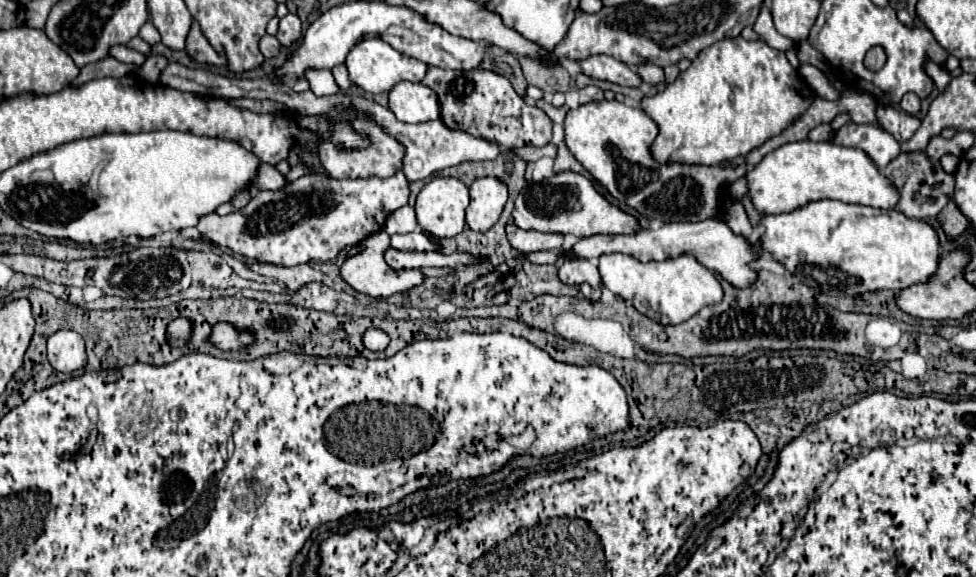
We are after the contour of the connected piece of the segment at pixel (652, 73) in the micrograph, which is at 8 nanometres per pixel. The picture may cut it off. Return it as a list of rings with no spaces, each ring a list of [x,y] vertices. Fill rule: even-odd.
[[[650,62],[640,64],[640,66],[638,66],[638,74],[640,74],[640,78],[642,78],[646,84],[652,84],[652,86],[664,82],[664,72],[662,72],[662,68],[656,66],[656,64],[650,64]]]

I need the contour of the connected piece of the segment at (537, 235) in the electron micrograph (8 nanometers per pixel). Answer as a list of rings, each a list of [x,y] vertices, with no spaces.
[[[514,222],[506,226],[508,242],[518,252],[538,252],[538,250],[562,250],[564,236],[562,234],[544,234],[536,230],[522,230]]]

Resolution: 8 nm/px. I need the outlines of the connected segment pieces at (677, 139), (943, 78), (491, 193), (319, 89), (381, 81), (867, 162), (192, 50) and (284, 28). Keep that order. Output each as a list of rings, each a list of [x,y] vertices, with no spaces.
[[[726,38],[710,48],[704,48],[678,78],[662,92],[648,98],[644,96],[640,108],[658,124],[658,136],[650,146],[654,160],[660,164],[706,164],[718,166],[720,162],[746,156],[750,150],[764,144],[768,138],[780,134],[786,126],[796,122],[812,104],[816,94],[804,84],[800,74],[790,66],[784,52],[770,48],[764,40]]]
[[[926,60],[926,74],[934,80],[934,84],[938,86],[940,92],[946,90],[946,86],[950,82],[950,74],[944,68],[940,68],[938,64],[934,64],[934,60]]]
[[[478,178],[470,186],[470,206],[466,208],[466,224],[474,232],[490,230],[508,200],[506,184],[498,178]]]
[[[308,68],[306,70],[306,80],[310,82],[310,90],[316,96],[332,96],[332,94],[340,92],[340,88],[334,82],[330,70],[314,70],[314,68]]]
[[[370,38],[370,40],[362,40],[360,44],[356,44],[348,56],[346,56],[346,68],[350,74],[350,80],[362,88],[364,92],[370,94],[380,94],[380,92],[388,92],[394,88],[394,84],[408,80],[408,82],[422,82],[428,66],[416,58],[404,56],[398,50],[394,50],[388,42],[380,40],[380,38]]]
[[[788,142],[766,154],[754,168],[746,172],[748,196],[760,214],[782,214],[814,200],[840,200],[872,208],[892,208],[898,192],[884,178],[866,152],[858,148],[836,146],[832,142]]]
[[[192,22],[192,28],[186,38],[186,50],[192,56],[192,60],[196,60],[198,64],[210,64],[210,66],[224,66],[226,64],[226,58],[220,56],[204,38],[198,22]]]
[[[294,14],[284,16],[280,20],[280,28],[278,28],[278,36],[276,36],[280,40],[280,44],[290,48],[294,42],[300,40],[300,36],[302,36],[302,24],[300,24],[298,16],[294,16]]]

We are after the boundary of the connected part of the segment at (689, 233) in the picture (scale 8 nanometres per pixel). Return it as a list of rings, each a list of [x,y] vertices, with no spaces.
[[[702,220],[698,224],[678,224],[670,222],[658,230],[640,230],[634,236],[588,236],[580,238],[570,250],[566,258],[600,258],[602,254],[630,254],[632,258],[640,262],[650,262],[650,260],[674,260],[682,254],[694,256],[702,266],[706,266],[712,272],[718,272],[722,278],[726,278],[730,284],[744,288],[750,282],[756,280],[756,272],[748,266],[748,262],[758,258],[756,252],[758,246],[748,244],[742,236],[732,234],[732,230],[726,226],[722,220]]]

